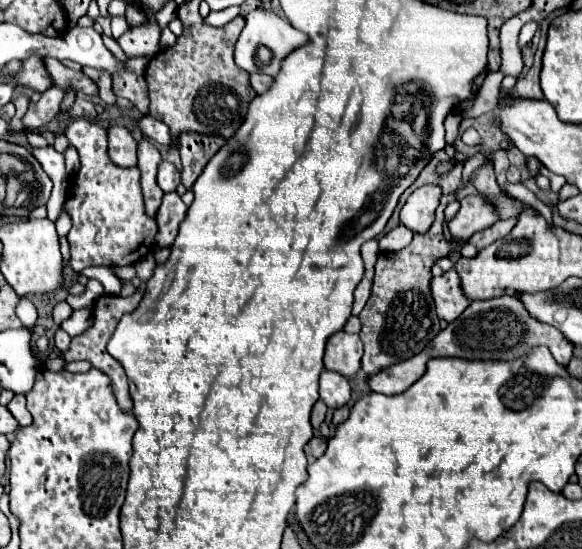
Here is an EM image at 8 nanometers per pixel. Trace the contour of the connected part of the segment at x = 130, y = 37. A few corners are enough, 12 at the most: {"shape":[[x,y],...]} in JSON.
{"shape":[[148,20],[118,44],[130,58],[160,52],[160,28]]}

